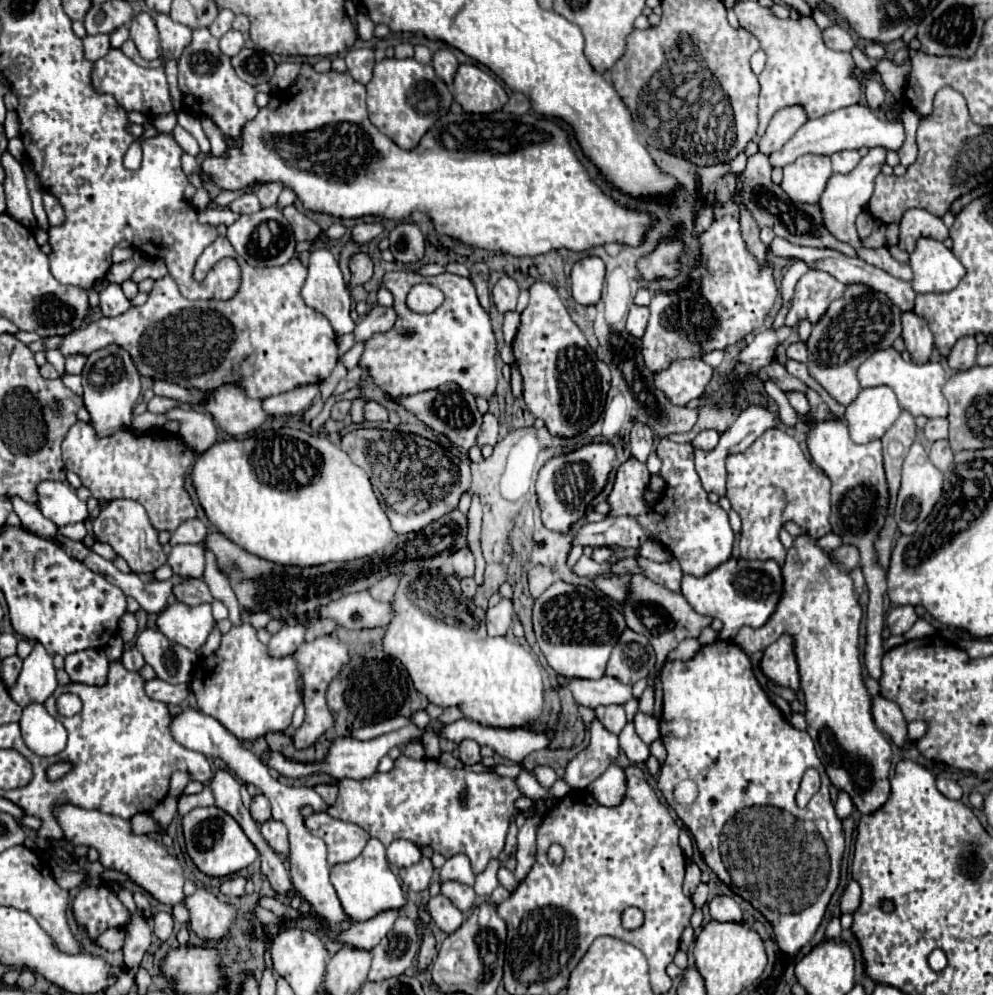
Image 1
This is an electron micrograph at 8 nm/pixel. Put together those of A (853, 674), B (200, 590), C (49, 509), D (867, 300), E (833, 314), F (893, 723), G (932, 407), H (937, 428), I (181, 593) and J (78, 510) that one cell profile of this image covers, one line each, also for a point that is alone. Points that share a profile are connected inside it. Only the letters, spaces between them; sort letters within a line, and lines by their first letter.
A
B I
C J
D E
F
G
H

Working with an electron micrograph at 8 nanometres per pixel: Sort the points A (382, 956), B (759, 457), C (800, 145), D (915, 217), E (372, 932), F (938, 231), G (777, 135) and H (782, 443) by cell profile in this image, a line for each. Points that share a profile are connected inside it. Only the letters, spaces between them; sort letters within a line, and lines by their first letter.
A
B H
C
D F
E
G

